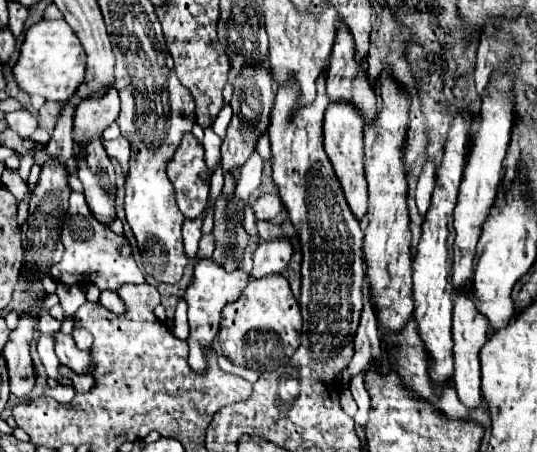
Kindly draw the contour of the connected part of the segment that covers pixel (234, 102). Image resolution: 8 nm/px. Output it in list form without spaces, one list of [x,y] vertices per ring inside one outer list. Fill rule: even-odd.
[[[261,65],[261,67],[245,67],[241,69],[235,87],[233,87],[233,99],[231,99],[231,107],[233,107],[233,121],[227,129],[227,137],[223,139],[221,145],[221,167],[223,167],[224,186],[222,193],[225,197],[229,197],[235,191],[235,179],[229,175],[231,169],[241,169],[247,159],[255,153],[257,149],[257,139],[261,133],[267,131],[269,127],[269,117],[273,111],[273,101],[275,101],[275,91],[277,91],[277,83],[269,71],[269,67]]]

